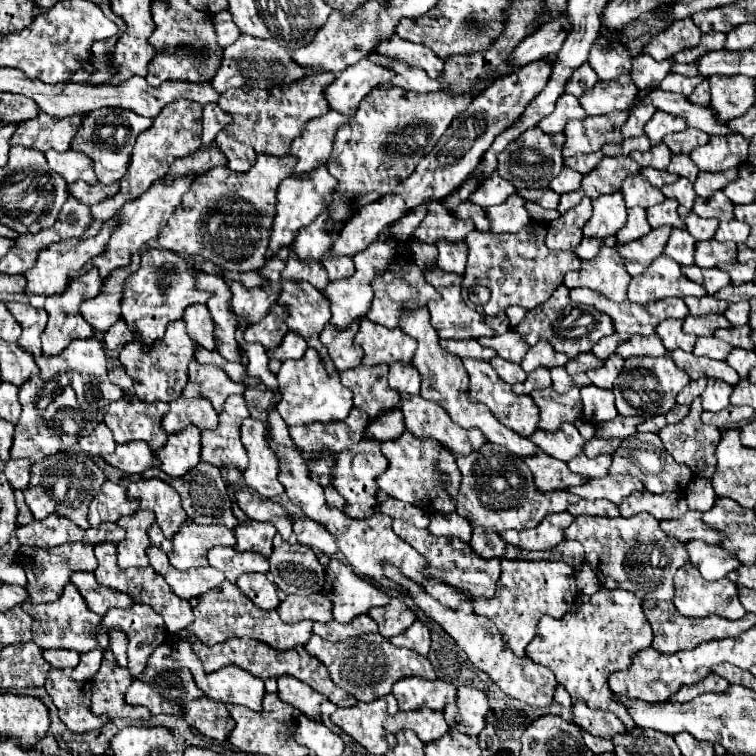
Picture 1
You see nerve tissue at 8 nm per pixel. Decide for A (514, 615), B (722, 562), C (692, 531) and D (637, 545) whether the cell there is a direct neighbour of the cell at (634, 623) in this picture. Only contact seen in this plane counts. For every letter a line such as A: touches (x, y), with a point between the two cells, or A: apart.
A: touches (553, 618)
B: apart
C: apart
D: touches (623, 589)

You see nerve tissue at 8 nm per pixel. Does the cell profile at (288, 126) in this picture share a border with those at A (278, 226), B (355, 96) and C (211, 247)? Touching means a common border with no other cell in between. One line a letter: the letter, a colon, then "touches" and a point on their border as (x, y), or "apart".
A: apart
B: touches (324, 96)
C: touches (255, 162)

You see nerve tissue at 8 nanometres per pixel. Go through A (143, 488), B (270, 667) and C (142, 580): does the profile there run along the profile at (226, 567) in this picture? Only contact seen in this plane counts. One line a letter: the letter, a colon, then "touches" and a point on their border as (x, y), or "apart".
A: apart
B: apart
C: apart

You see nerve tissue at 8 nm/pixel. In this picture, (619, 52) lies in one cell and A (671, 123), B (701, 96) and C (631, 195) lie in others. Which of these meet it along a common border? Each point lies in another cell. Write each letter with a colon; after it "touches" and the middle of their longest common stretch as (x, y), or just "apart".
A: apart
B: apart
C: apart

